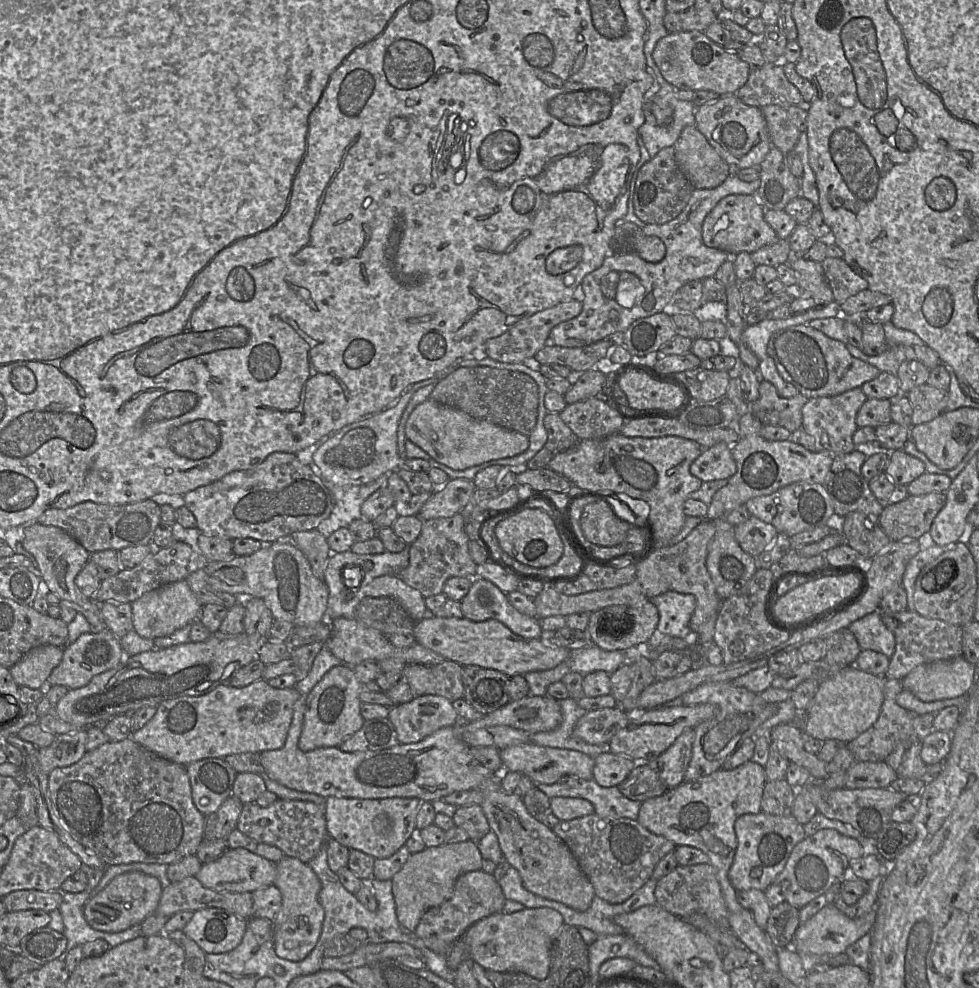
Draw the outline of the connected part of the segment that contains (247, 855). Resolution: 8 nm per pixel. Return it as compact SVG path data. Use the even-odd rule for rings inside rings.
M245 848L229 849L214 862L203 864L194 876L204 887L217 892L253 893L254 891L273 885L276 878L277 863Z

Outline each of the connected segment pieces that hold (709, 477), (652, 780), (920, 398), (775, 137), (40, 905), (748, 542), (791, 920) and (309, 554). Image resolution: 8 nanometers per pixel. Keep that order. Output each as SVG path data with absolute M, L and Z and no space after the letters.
M718 443L706 448L690 465L690 473L703 482L729 479L737 471L732 446Z
M638 762L617 787L625 797L639 802L661 796L668 790L658 773L646 762Z
M922 384L911 389L907 397L912 405L912 425L929 422L946 411L948 390Z
M776 105L760 108L763 114L771 143L783 154L788 154L795 148L801 132L790 120L787 111Z
M17 890L2 897L8 912L35 909L50 913L59 909L62 900L61 891Z
M752 515L747 521L734 526L734 536L740 547L755 558L769 547L779 532Z
M784 901L772 907L764 931L775 947L790 948L799 926L799 909Z
M313 529L291 534L290 541L306 556L315 576L324 581L328 559L332 554L327 538L318 529Z

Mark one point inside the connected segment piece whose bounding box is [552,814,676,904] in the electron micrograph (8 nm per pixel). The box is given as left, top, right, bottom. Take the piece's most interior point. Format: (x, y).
(618, 856)

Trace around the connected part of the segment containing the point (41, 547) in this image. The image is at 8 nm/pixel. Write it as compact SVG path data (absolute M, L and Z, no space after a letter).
M35 523L25 529L22 545L35 558L40 578L61 602L72 606L87 618L93 632L109 630L100 611L100 604L84 596L75 584L75 578L89 561L91 553L75 538L57 526Z

